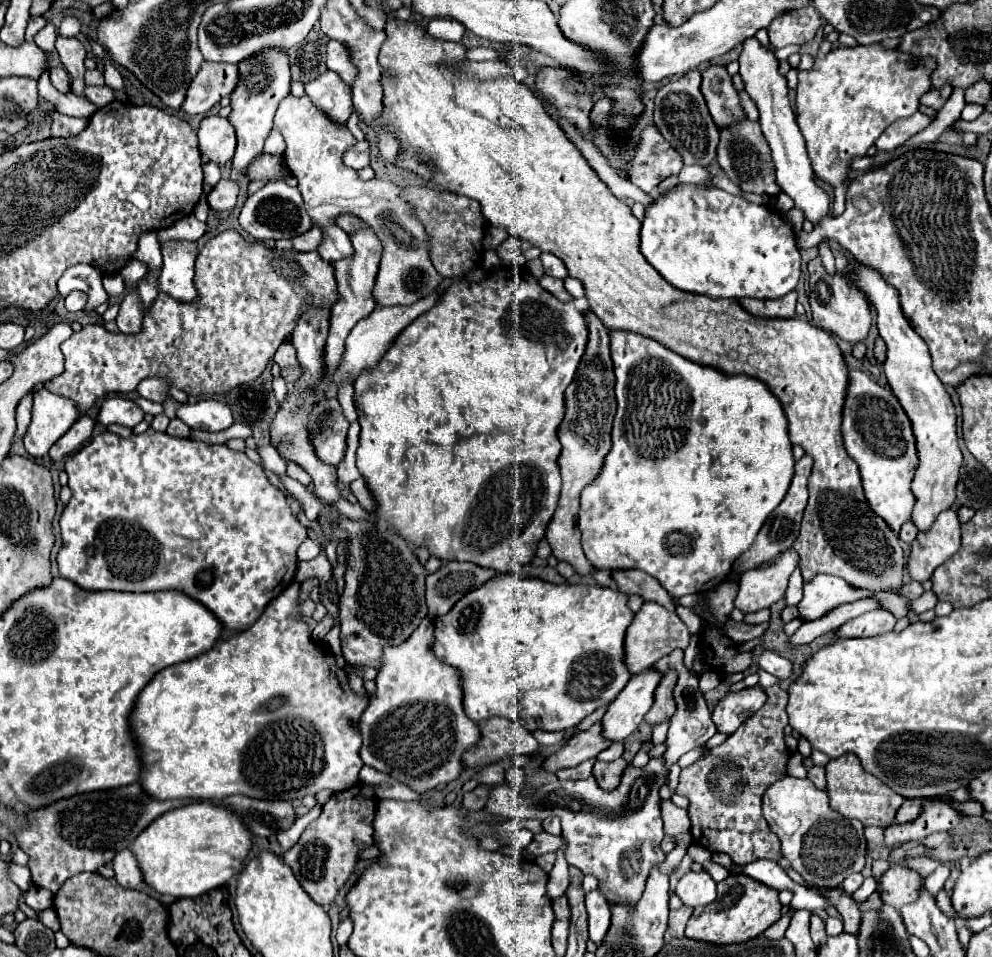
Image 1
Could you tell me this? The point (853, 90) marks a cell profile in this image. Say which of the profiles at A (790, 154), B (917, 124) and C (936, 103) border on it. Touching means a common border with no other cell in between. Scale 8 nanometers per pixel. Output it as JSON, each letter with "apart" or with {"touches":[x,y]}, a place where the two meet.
{"A":{"touches":[806,148]},"B":{"touches":[893,123]},"C":{"touches":[922,95]}}

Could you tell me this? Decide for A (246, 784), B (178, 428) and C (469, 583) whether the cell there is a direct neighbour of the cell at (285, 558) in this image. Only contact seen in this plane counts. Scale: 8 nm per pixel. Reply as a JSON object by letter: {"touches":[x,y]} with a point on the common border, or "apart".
{"A":{"touches":[265,607]},"B":{"touches":[176,437]},"C":"apart"}

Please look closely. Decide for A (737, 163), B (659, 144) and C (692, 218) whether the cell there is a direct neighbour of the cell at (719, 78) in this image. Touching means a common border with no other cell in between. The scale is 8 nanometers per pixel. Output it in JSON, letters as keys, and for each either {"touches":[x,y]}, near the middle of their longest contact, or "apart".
{"A":{"touches":[732,124]},"B":"apart","C":"apart"}

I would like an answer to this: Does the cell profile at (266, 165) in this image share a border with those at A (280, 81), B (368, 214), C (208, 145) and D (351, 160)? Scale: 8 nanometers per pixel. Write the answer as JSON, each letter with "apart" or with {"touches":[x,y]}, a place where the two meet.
{"A":{"touches":[251,162]},"B":{"touches":[285,164]},"C":"apart","D":"apart"}

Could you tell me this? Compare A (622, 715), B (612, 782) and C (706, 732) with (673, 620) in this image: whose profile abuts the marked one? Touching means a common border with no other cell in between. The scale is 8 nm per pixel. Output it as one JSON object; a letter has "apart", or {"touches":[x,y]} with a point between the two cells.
{"A":{"touches":[642,672]},"B":"apart","C":{"touches":[665,655]}}

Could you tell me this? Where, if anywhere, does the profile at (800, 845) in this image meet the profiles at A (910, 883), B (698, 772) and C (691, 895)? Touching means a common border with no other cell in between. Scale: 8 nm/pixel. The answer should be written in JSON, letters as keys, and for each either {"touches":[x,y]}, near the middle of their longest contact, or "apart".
{"A":"apart","B":{"touches":[766,820]},"C":"apart"}

